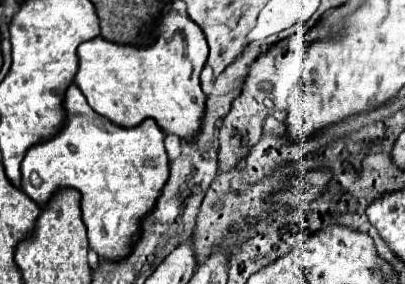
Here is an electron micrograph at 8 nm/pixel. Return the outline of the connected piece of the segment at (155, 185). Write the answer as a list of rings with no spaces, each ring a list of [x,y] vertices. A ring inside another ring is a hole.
[[[71,84],[67,88],[63,108],[65,120],[57,134],[51,136],[47,142],[33,144],[27,150],[21,164],[21,188],[39,206],[43,206],[57,188],[77,188],[81,192],[83,222],[89,232],[91,248],[99,254],[99,258],[123,258],[123,254],[127,254],[127,242],[131,242],[135,230],[139,230],[139,218],[143,218],[143,214],[151,210],[155,198],[159,196],[159,190],[163,188],[163,182],[167,180],[169,158],[163,146],[163,130],[157,126],[153,118],[145,118],[141,124],[133,128],[113,124],[87,104],[77,84]],[[33,174],[39,176],[39,184],[33,184]]]

